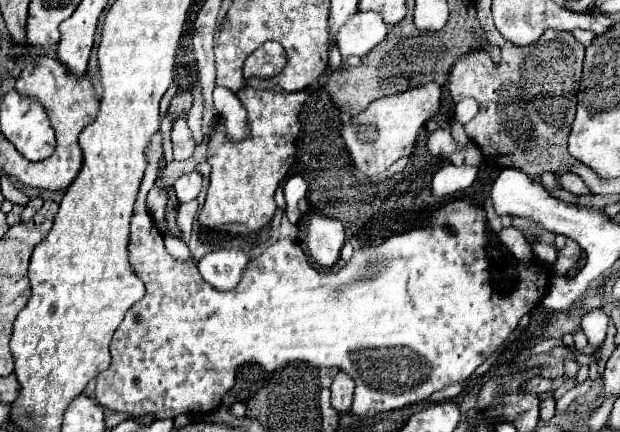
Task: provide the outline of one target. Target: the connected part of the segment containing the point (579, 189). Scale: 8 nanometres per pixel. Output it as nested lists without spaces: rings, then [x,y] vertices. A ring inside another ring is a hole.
[[[553,174],[555,180],[559,182],[561,188],[565,188],[567,192],[571,194],[577,194],[577,196],[593,196],[593,192],[587,188],[587,184],[577,176],[577,174]]]

